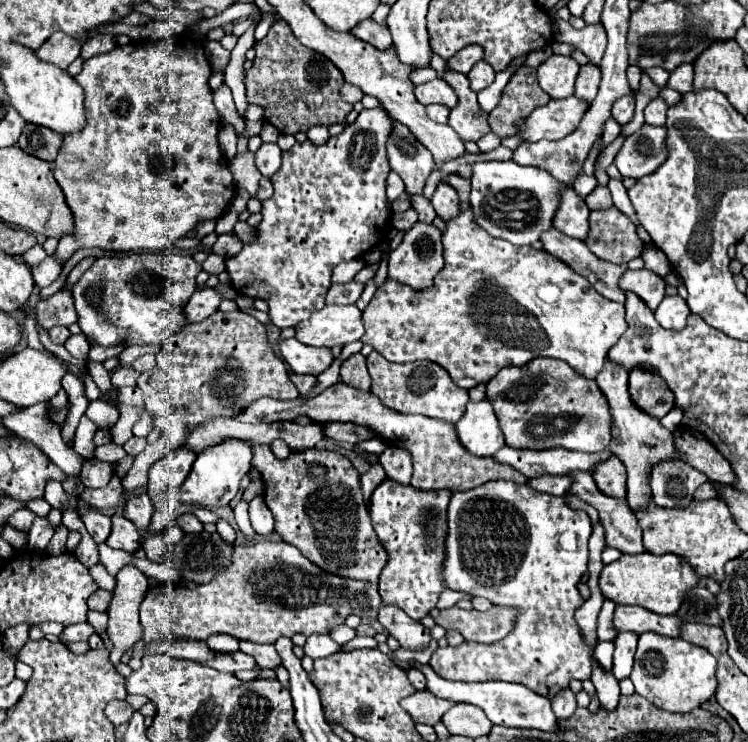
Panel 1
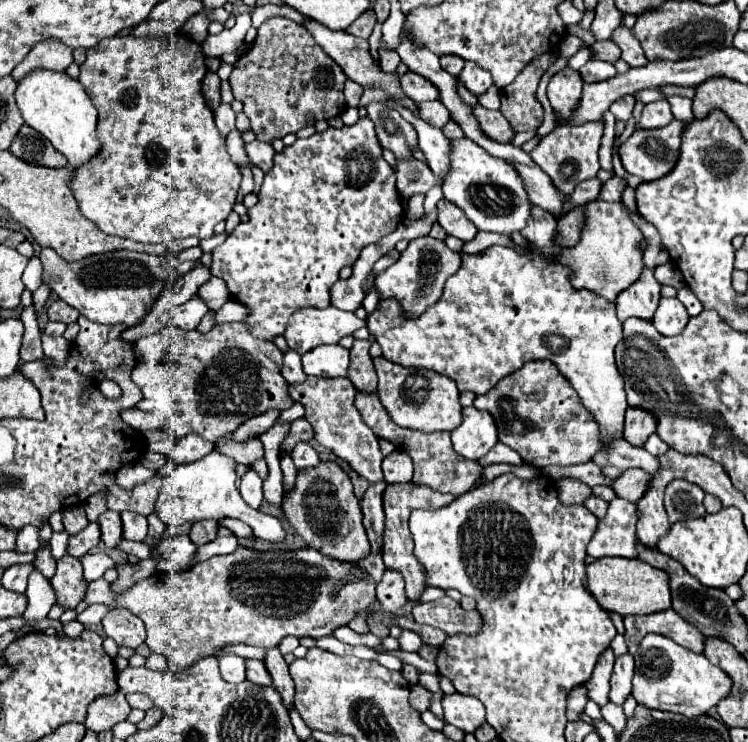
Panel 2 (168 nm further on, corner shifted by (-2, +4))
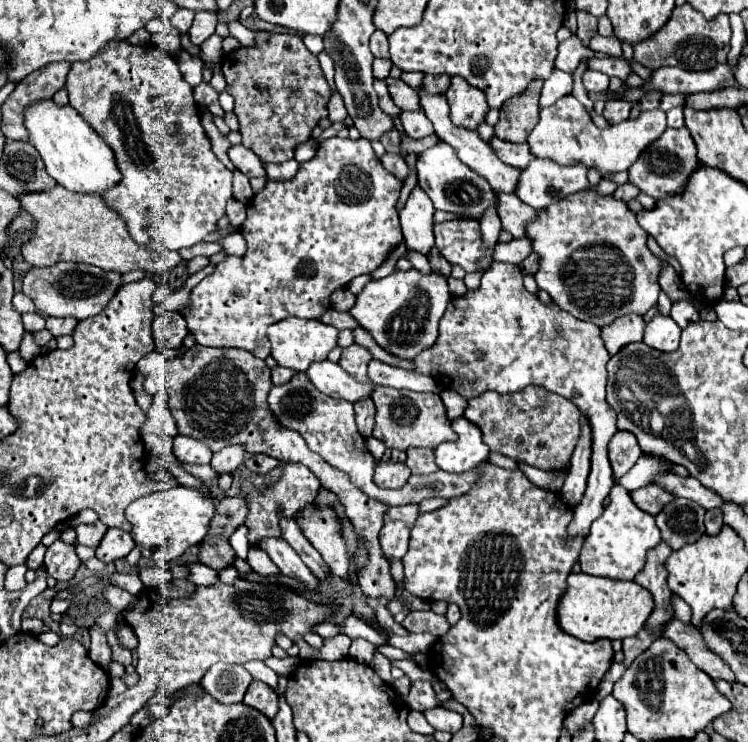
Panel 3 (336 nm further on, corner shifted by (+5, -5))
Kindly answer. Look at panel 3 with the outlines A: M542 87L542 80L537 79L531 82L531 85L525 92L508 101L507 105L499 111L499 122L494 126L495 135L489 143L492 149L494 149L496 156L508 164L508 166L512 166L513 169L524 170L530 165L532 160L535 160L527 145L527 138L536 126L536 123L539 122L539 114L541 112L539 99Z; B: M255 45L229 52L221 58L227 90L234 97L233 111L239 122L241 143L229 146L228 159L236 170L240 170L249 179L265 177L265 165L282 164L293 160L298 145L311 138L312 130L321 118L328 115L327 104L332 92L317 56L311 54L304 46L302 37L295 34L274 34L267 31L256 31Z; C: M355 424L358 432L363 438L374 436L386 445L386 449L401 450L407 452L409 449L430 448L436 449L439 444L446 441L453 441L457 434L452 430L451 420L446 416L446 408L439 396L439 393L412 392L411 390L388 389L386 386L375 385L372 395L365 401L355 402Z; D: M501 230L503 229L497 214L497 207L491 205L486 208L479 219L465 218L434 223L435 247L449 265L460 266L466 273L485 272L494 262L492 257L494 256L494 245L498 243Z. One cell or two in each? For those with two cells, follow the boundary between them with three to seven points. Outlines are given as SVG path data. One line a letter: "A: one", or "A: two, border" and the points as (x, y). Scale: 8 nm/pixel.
A: two, border (494, 135), (501, 140), (526, 143)
B: two, border (240, 143), (249, 148), (264, 165)
C: two, border (371, 397), (375, 409), (371, 435)
D: two, border (479, 219), (482, 241), (487, 246), (493, 246)

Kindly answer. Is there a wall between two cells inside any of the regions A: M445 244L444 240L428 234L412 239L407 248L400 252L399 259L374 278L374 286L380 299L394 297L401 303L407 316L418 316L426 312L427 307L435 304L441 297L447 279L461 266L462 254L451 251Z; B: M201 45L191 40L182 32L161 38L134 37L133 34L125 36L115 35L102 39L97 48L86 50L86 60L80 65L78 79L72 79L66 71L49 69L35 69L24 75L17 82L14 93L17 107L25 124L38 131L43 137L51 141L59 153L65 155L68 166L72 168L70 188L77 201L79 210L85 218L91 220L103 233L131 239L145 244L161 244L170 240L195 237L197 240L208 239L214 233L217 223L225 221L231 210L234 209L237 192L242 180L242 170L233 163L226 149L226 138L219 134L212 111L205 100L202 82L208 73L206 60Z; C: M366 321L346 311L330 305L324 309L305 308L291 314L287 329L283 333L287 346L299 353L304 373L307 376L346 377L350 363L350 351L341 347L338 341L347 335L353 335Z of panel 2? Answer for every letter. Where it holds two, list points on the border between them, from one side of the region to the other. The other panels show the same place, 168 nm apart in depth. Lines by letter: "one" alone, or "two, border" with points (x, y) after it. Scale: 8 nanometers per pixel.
A: one
B: two, border (78, 79), (97, 112), (95, 131), (99, 149), (83, 164), (72, 168)
C: two, border (337, 344), (319, 344), (300, 356)

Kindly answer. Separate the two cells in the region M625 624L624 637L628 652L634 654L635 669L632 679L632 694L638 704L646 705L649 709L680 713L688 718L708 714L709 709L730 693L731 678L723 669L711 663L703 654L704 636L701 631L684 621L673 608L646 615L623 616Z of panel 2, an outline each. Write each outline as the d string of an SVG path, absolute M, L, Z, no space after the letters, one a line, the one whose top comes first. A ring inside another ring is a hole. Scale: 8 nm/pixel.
M673 608L646 615L627 615L622 620L625 624L626 645L631 654L636 653L648 634L664 635L682 647L703 654L704 636L701 631L684 621Z
M648 634L634 653L632 694L638 704L649 709L680 713L688 718L708 714L709 709L730 693L731 678L705 655L682 647L669 637Z

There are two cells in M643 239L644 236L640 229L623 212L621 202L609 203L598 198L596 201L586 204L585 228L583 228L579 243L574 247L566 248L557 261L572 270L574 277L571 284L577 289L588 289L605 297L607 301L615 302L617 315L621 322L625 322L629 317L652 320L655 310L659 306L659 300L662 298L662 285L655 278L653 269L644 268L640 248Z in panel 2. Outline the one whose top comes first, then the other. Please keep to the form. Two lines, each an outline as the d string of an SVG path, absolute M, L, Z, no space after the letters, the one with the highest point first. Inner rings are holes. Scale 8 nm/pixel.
M598 198L586 204L585 228L579 243L566 248L557 261L572 270L571 284L577 289L588 289L614 302L618 293L640 277L644 268L640 248L643 239L640 229L623 212L621 202L609 203Z
M643 268L638 281L617 294L614 302L619 320L625 322L629 317L652 320L662 298L661 286L653 269Z

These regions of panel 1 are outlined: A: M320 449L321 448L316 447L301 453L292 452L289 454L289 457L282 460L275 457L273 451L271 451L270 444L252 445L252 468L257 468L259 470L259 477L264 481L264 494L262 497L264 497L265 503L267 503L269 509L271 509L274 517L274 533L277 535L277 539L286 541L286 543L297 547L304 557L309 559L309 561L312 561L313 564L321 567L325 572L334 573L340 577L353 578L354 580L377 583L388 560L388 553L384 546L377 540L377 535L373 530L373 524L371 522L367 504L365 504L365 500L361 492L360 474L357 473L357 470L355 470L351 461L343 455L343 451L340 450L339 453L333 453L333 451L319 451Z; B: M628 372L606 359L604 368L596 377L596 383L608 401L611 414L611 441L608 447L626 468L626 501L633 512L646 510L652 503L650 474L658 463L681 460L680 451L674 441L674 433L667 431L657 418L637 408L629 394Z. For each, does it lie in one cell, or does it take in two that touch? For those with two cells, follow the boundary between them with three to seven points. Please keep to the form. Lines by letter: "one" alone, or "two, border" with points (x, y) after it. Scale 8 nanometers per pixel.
A: one
B: one

